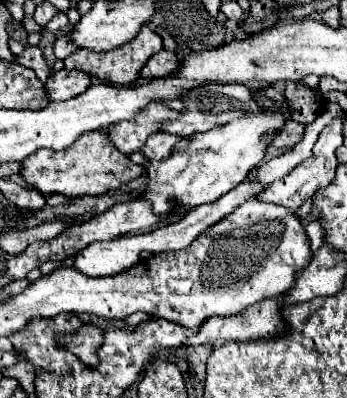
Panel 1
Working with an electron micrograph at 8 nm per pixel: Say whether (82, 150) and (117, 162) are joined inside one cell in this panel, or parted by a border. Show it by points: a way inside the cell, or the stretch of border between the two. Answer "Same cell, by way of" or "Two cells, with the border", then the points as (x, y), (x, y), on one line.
Same cell, by way of (99, 168)

